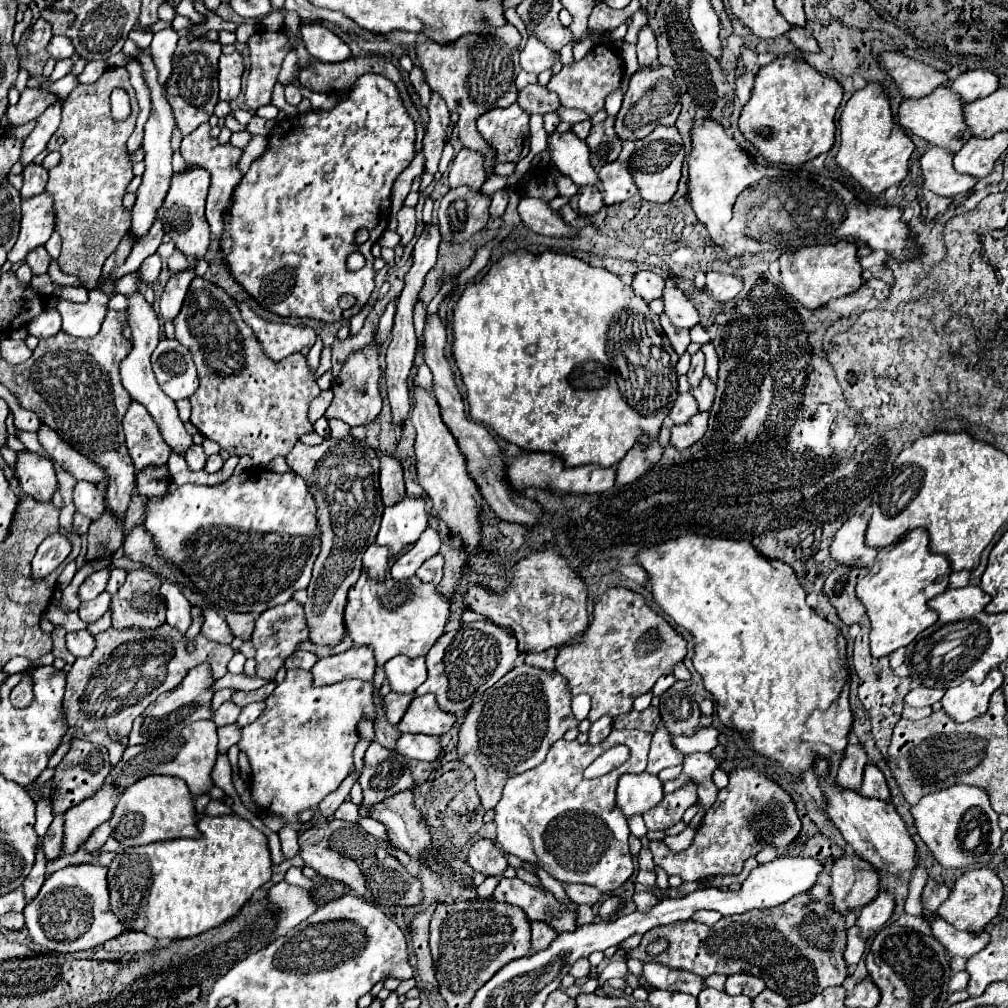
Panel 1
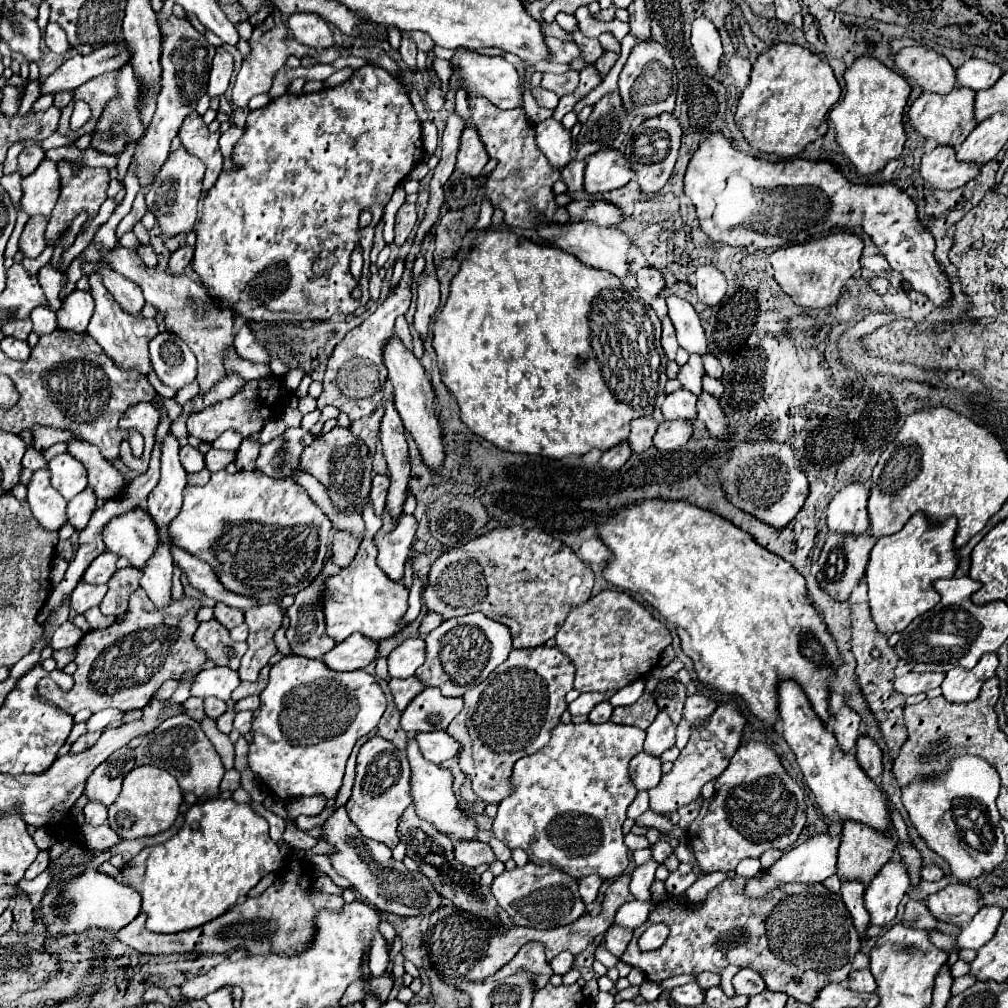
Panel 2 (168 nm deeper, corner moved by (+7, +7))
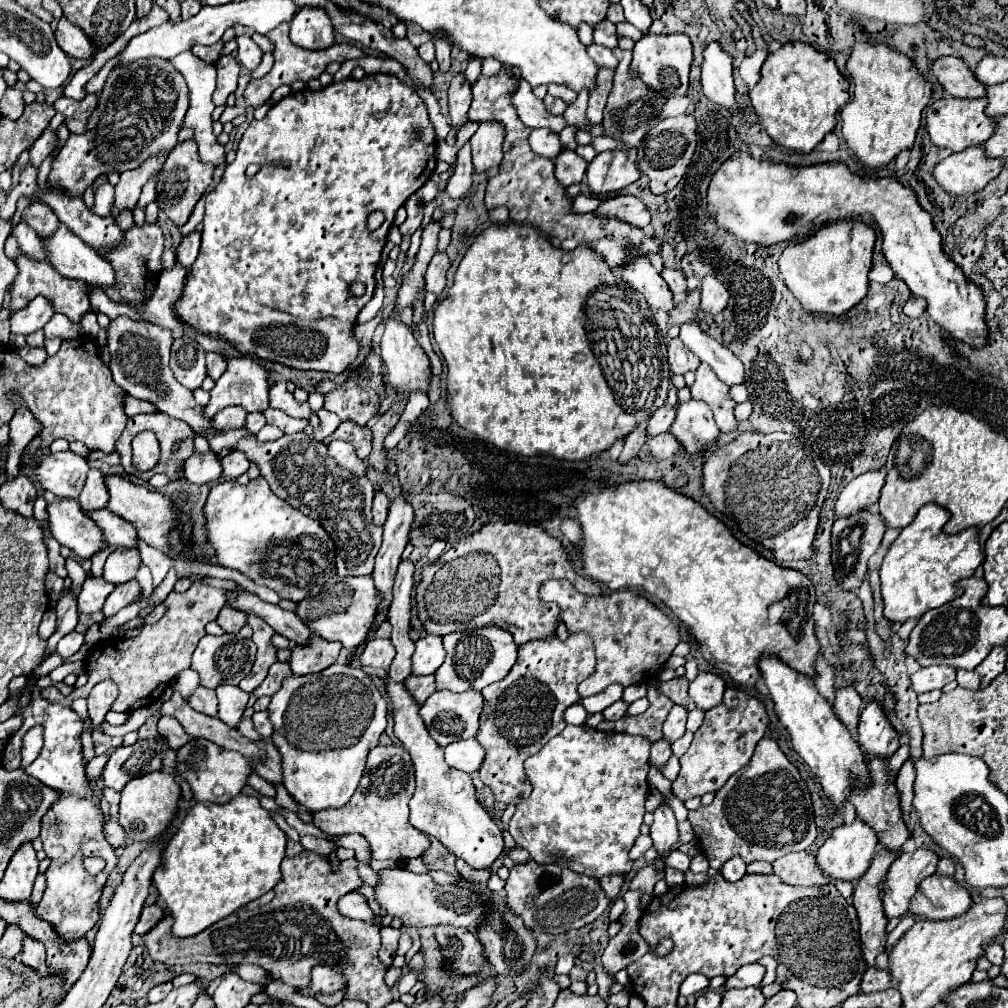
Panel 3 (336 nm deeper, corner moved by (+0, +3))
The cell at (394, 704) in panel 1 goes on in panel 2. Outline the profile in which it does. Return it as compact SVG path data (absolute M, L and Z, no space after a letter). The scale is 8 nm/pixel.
M409 677L409 679L391 679L389 681L389 689L393 693L393 701L395 701L395 707L399 711L403 711L409 701L419 695L423 691L423 685L417 677Z

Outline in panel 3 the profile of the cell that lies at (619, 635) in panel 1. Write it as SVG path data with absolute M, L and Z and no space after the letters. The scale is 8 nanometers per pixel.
M548 579L540 587L540 599L558 603L560 617L570 633L588 631L594 641L598 663L596 671L580 683L580 699L596 695L612 683L628 687L656 679L674 647L680 643L680 625L636 591L614 591L610 595L590 597L576 591L568 579Z

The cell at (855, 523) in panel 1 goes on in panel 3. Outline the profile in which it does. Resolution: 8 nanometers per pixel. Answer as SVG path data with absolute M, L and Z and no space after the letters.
M886 469L866 471L854 477L838 495L836 501L836 515L852 515L860 509L868 509L878 503L880 489L886 479Z

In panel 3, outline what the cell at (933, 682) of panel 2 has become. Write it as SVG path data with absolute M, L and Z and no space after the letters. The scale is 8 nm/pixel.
M932 665L922 667L912 675L912 685L916 693L926 693L932 689L942 689L946 683L956 679L956 669L944 667L944 665Z

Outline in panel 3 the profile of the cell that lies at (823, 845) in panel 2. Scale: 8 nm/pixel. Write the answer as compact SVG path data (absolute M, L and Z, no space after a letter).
M854 819L850 825L842 825L832 831L832 835L826 839L826 843L818 851L818 865L834 879L844 879L844 881L858 881L870 867L874 853L878 845L878 835L868 827L862 819Z

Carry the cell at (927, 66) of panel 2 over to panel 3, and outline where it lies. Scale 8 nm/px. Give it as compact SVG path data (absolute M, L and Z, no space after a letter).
M942 57L932 63L930 71L944 87L946 95L962 99L978 99L986 95L986 85L980 83L974 71L958 57Z

